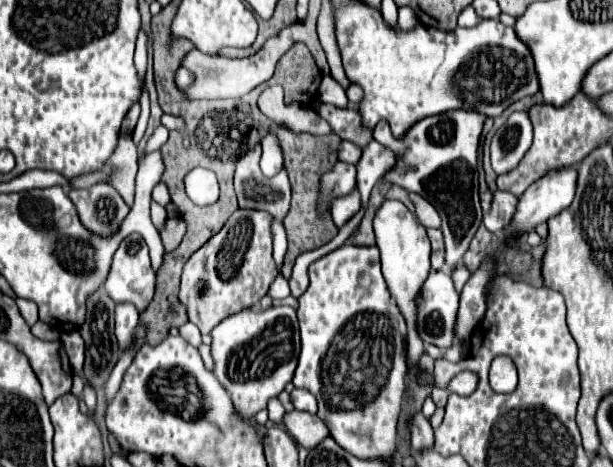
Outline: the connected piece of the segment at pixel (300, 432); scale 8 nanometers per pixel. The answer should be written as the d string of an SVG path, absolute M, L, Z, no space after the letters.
M290 411L284 415L282 419L286 431L306 449L316 447L326 435L328 435L328 427L324 425L324 421L320 421L316 415L304 413L304 411Z

